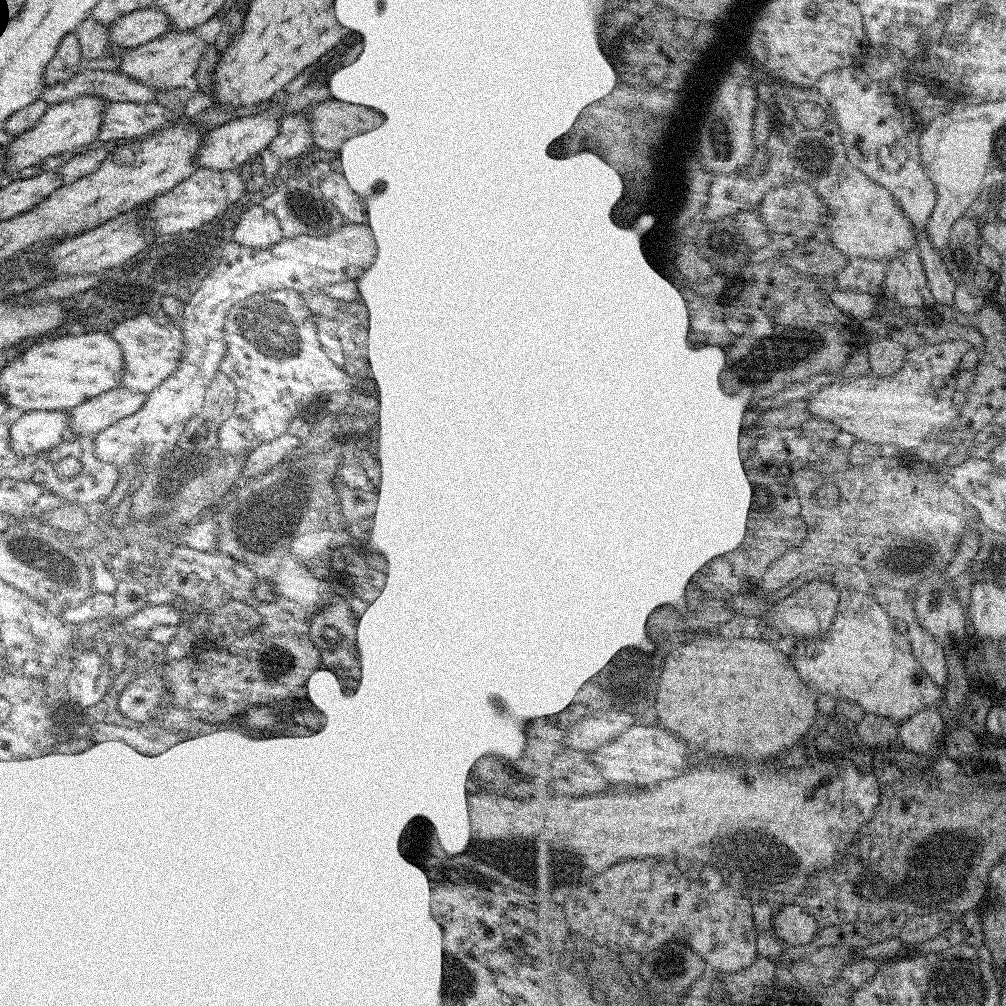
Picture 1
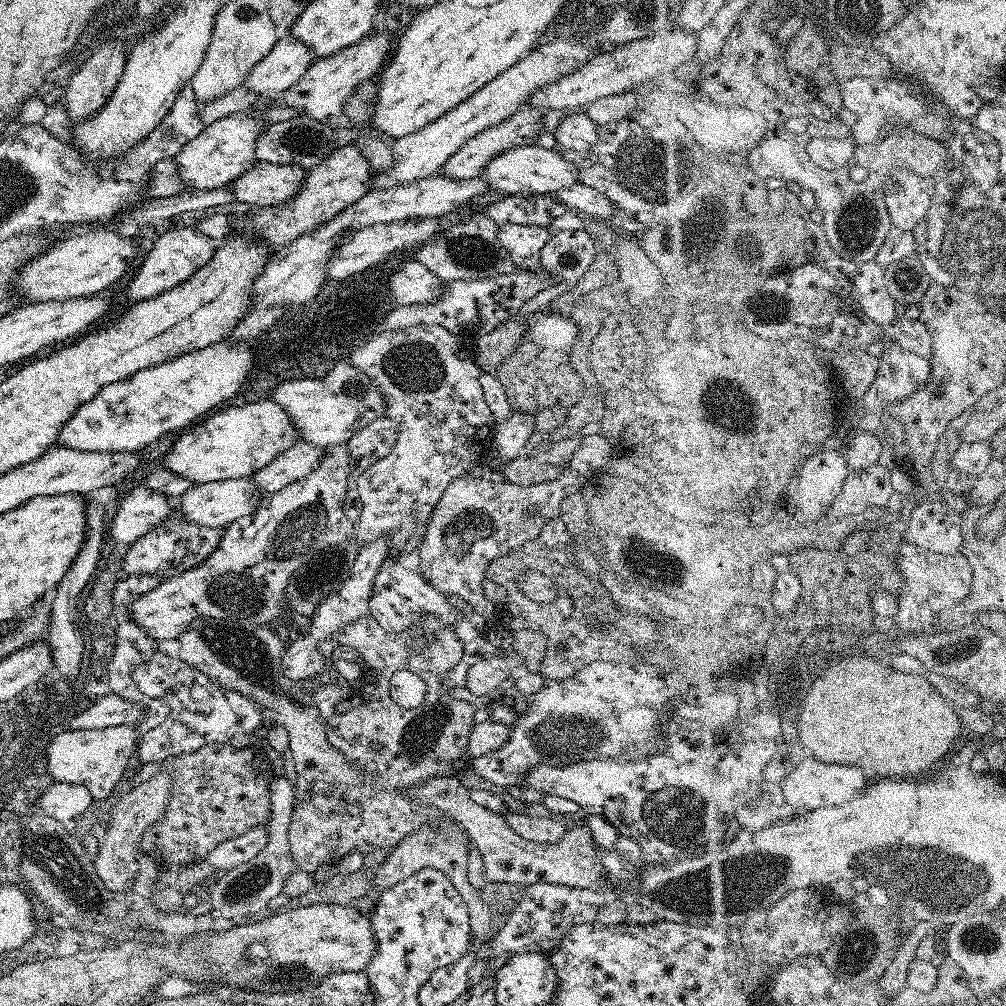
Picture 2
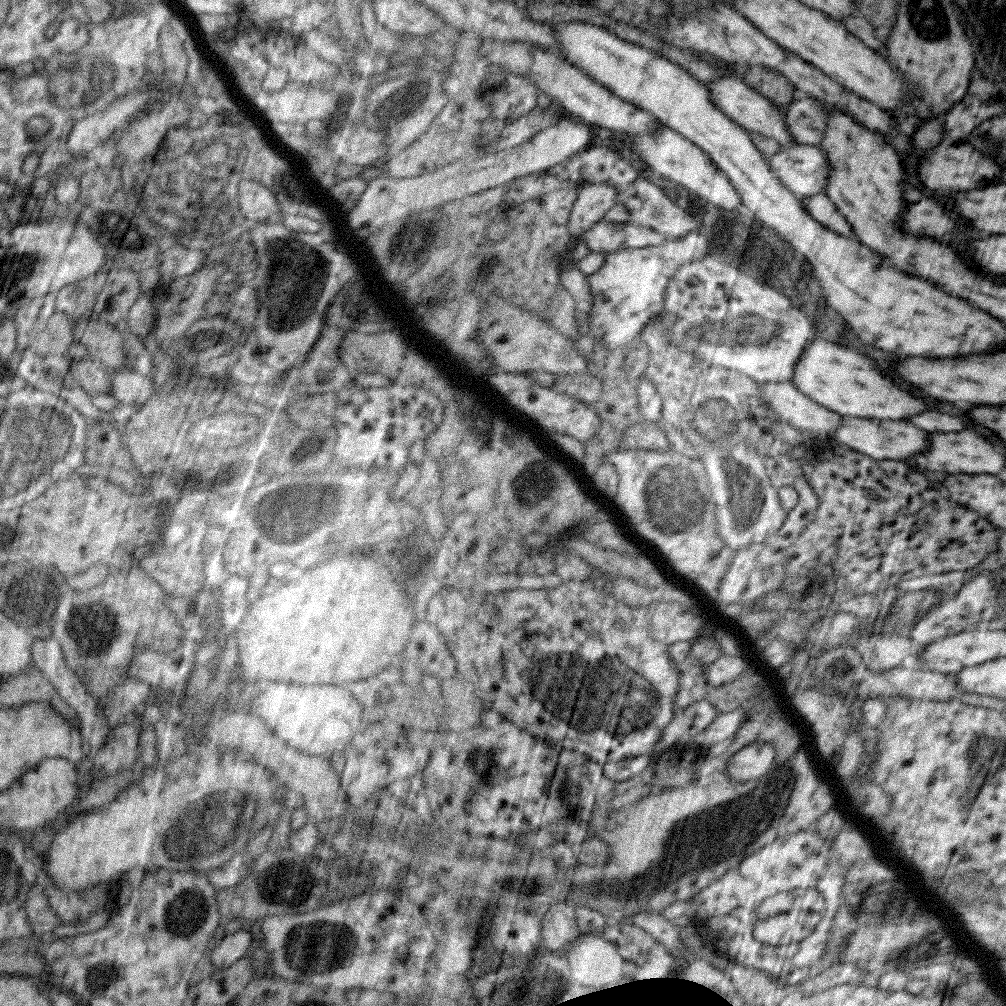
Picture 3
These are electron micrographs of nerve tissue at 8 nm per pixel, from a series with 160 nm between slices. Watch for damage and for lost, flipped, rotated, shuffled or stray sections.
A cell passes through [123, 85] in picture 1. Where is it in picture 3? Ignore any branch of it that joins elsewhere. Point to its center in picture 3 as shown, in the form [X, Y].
[805, 120]

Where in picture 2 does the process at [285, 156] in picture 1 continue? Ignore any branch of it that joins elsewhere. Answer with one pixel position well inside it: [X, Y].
[521, 131]

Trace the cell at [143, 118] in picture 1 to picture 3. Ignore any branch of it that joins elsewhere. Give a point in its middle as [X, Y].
[802, 169]

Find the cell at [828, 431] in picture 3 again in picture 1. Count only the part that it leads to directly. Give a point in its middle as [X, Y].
[88, 418]

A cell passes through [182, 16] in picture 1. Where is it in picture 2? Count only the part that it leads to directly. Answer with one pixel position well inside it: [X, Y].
[342, 16]

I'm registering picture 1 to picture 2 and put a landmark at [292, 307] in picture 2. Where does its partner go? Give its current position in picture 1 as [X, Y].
[158, 249]

